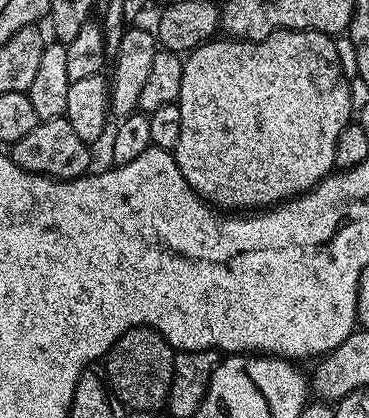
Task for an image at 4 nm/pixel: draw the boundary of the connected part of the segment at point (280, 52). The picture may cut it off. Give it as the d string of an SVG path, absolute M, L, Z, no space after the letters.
M281 30L264 40L237 40L235 38L213 38L207 44L192 49L183 57L182 90L180 91L180 113L182 114L182 134L178 137L178 146L174 150L174 159L178 170L182 170L182 178L191 188L207 200L209 204L220 210L263 210L275 206L303 192L315 188L334 168L334 142L338 142L338 134L353 119L352 88L349 77L344 75L338 62L338 50L333 37L325 32L297 32Z

